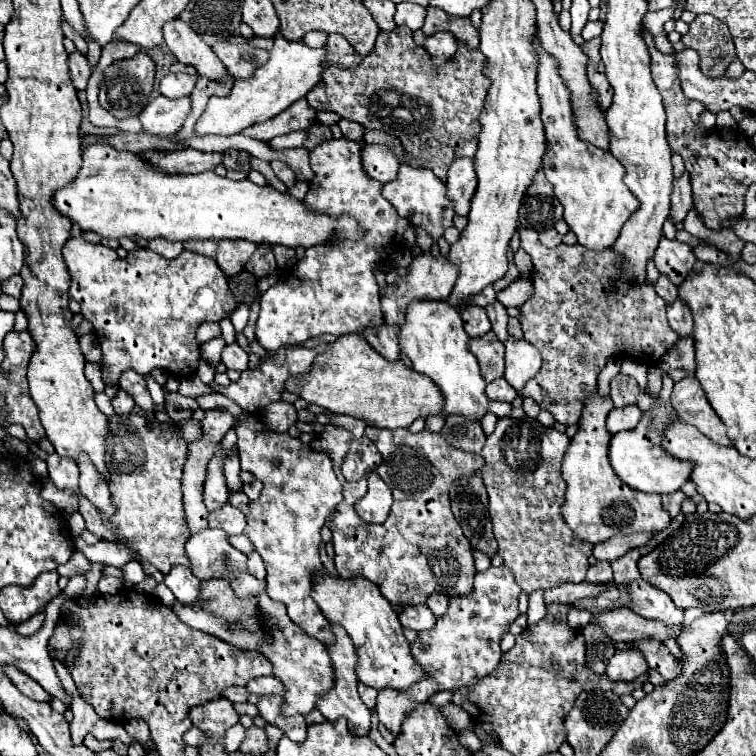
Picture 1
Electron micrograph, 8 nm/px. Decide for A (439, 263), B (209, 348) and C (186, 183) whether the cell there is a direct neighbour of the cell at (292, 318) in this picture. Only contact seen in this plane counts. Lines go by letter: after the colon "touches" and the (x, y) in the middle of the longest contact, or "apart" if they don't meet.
A: touches (382, 309)
B: apart
C: touches (334, 218)

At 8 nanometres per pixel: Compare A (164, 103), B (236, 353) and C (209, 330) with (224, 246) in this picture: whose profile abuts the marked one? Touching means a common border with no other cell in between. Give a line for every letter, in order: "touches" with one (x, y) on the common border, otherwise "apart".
A: apart
B: apart
C: apart

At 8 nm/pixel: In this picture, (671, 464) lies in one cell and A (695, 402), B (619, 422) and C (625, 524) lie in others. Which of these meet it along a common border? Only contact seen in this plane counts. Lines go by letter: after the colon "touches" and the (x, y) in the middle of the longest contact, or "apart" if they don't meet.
A: touches (670, 402)
B: touches (632, 428)
C: touches (620, 478)

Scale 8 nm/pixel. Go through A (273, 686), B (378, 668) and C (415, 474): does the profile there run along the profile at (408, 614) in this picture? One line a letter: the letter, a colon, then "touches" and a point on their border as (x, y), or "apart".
A: apart
B: touches (400, 620)
C: touches (414, 606)

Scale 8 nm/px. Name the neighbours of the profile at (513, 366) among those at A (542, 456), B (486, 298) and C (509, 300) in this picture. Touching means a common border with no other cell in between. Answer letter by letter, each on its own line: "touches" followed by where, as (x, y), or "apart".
A: apart
B: apart
C: apart

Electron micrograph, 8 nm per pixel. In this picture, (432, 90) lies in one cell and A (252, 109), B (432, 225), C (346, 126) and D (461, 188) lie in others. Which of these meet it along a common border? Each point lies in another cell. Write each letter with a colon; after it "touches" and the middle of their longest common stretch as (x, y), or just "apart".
A: touches (318, 84)
B: touches (428, 169)
C: touches (353, 120)
D: touches (453, 161)

